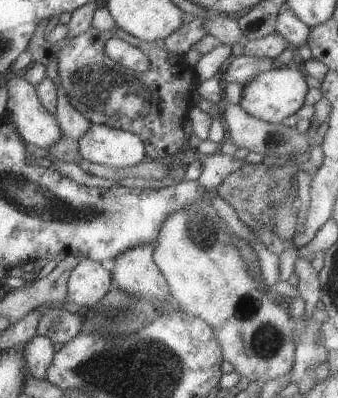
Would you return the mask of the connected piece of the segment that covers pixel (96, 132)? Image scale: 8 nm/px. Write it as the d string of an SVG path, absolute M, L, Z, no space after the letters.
M91 124L76 142L82 159L109 167L132 166L145 154L136 134L103 124Z

